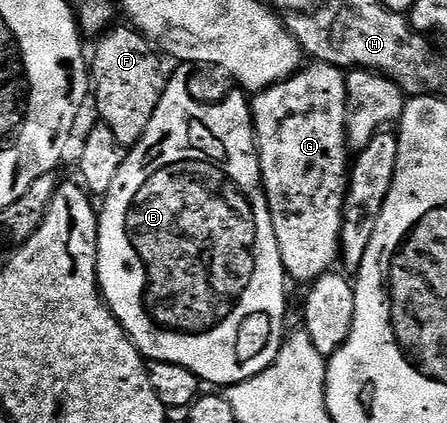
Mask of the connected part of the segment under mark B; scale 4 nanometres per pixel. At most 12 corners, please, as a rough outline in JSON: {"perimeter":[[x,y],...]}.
{"perimeter":[[171,71],[98,210],[100,296],[212,388],[280,354],[245,92]]}

